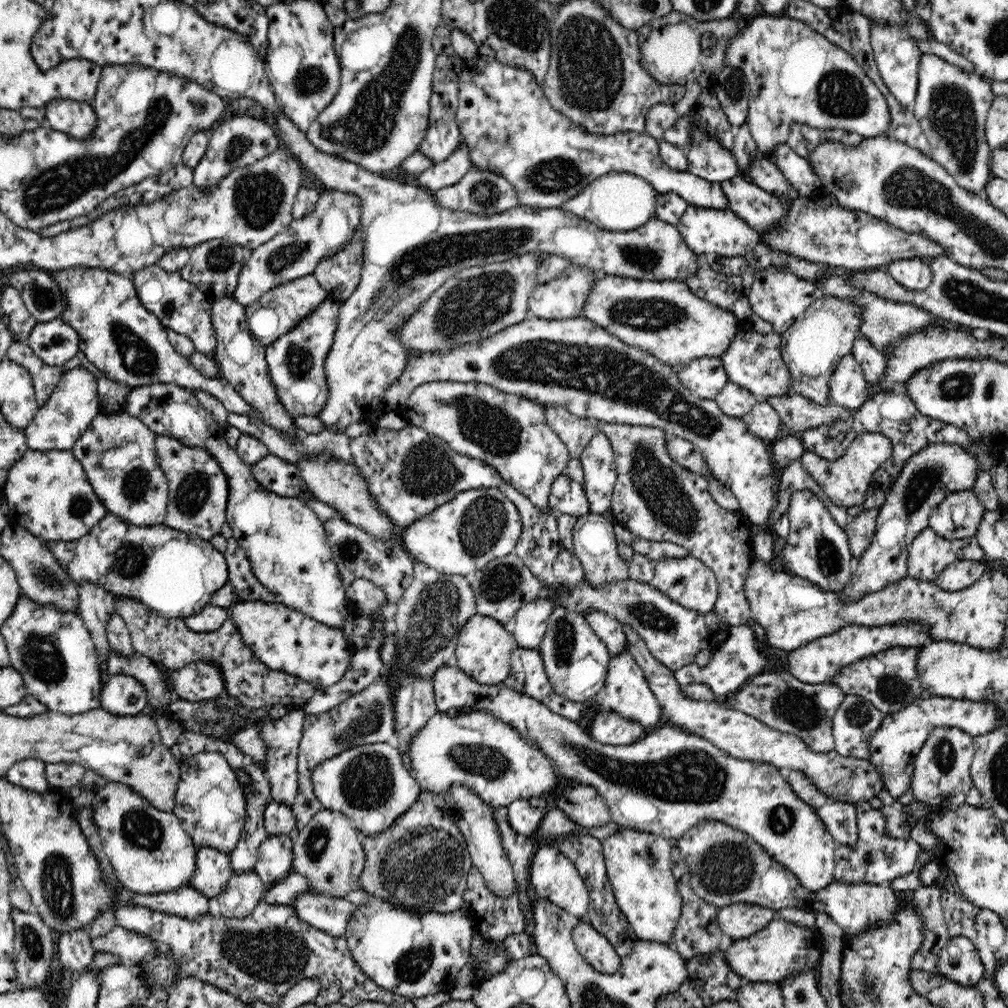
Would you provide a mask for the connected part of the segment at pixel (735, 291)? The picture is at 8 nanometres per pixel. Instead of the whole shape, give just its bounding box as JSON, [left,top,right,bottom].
[685,255,743,309]

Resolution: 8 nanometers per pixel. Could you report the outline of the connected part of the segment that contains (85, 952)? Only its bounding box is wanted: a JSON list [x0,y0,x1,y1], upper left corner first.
[57,928,95,975]

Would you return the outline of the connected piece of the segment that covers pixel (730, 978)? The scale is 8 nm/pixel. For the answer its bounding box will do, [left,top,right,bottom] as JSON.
[686,949,745,1006]

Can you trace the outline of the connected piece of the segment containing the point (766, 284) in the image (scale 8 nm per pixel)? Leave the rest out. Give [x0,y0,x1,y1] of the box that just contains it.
[749,266,819,335]

